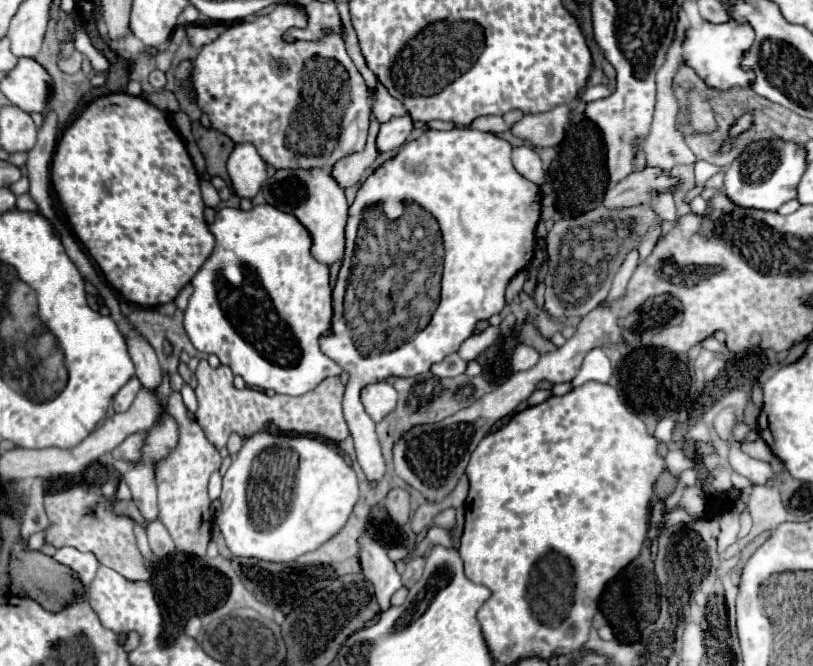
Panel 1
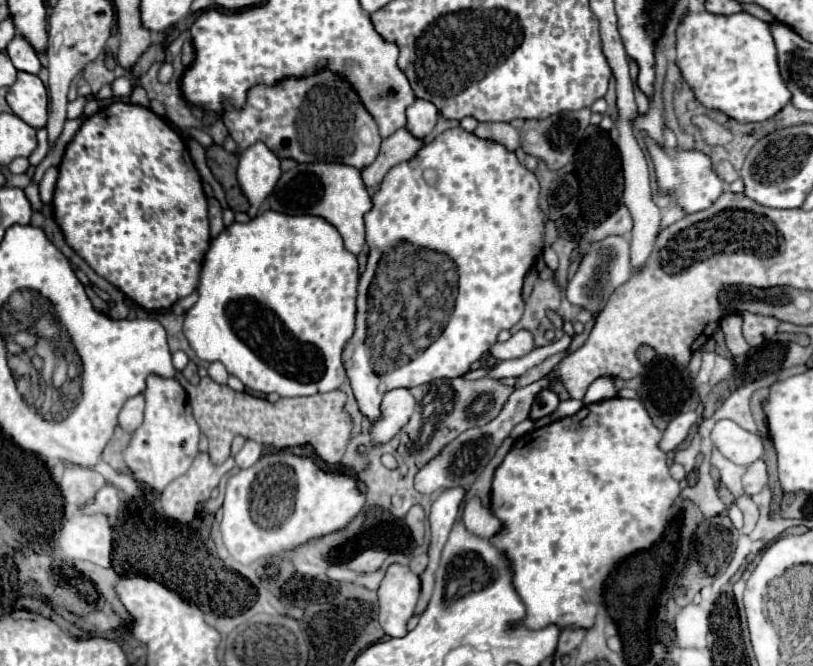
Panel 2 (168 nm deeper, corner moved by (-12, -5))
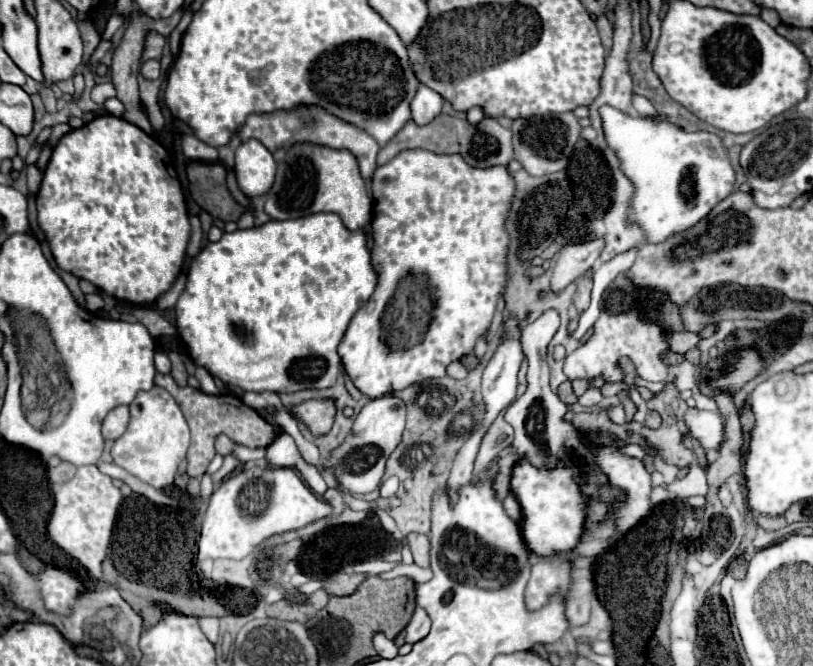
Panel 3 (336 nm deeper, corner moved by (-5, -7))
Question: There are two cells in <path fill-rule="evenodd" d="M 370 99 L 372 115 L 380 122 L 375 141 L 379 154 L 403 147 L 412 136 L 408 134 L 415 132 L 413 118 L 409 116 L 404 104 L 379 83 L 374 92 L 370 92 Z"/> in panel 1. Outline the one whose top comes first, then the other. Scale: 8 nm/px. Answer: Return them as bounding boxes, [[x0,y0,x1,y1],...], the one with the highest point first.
[[370,83,409,122],[375,115,415,154]]

